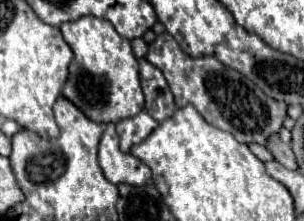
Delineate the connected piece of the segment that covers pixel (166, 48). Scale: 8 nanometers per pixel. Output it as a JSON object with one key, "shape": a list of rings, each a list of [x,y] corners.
{"shape":[[[167,32],[159,34],[155,38],[155,42],[149,44],[147,60],[163,72],[163,76],[175,96],[177,108],[193,104],[211,126],[231,132],[235,136],[235,140],[239,140],[241,144],[255,142],[255,144],[265,146],[269,136],[273,136],[281,130],[283,120],[287,116],[285,102],[277,102],[277,100],[265,96],[265,92],[261,92],[261,88],[257,88],[257,84],[253,84],[249,78],[245,78],[237,70],[221,66],[215,58],[187,56],[185,52],[181,52],[181,48],[173,40],[173,36],[169,36]]]}

